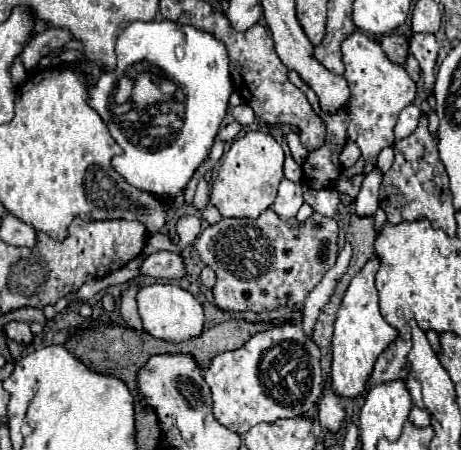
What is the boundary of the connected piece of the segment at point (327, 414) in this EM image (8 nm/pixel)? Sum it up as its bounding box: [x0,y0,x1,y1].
[320,384,344,432]

